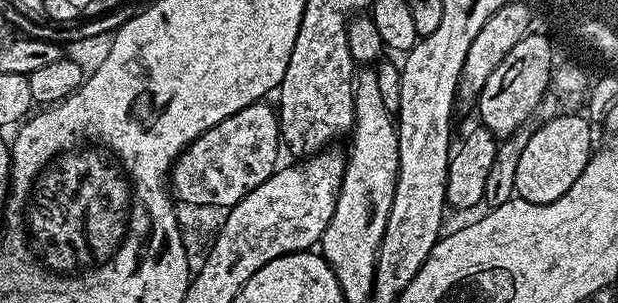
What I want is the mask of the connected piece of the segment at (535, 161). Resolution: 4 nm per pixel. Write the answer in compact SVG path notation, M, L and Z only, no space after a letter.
M567 113L545 120L535 126L532 141L528 141L524 153L520 153L514 186L517 198L529 203L551 203L564 197L564 193L572 189L576 177L584 173L591 154L590 123L582 113Z

